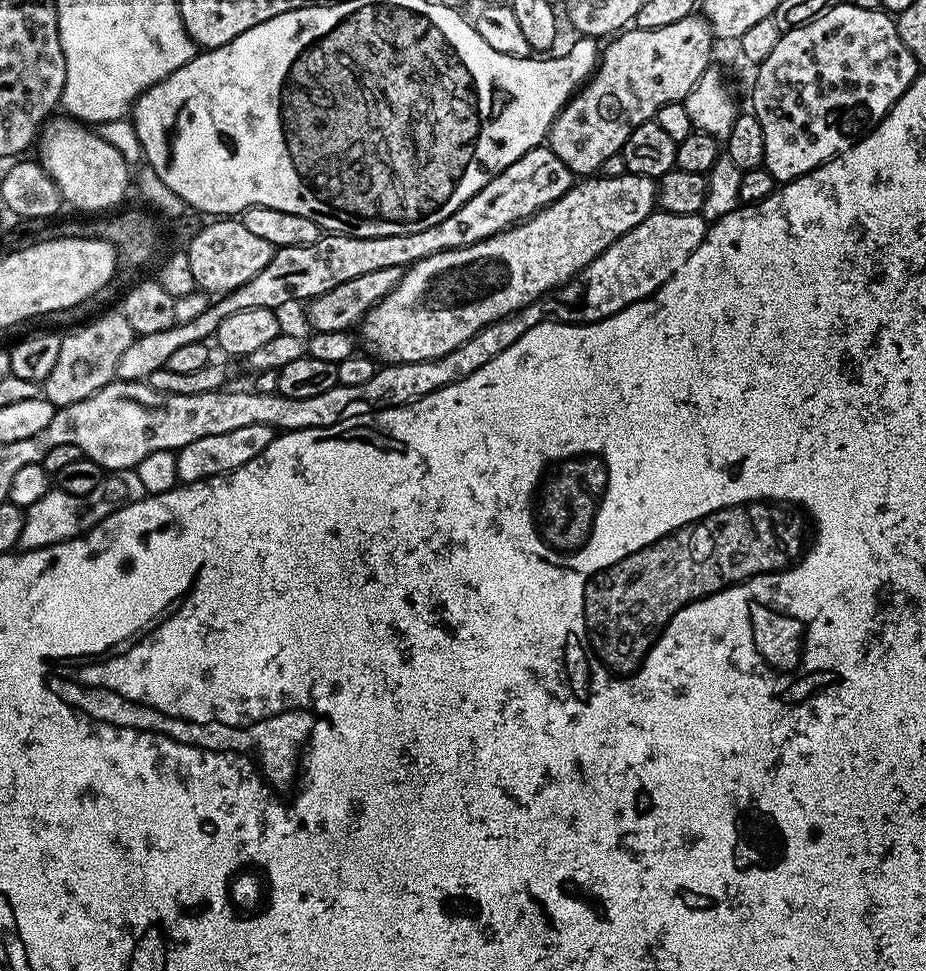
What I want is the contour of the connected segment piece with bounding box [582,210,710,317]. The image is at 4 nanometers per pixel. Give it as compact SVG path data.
M653 210L637 228L631 228L625 236L618 237L584 269L585 306L600 308L599 315L605 317L621 312L636 300L645 300L684 265L694 250L698 250L709 227L709 221L700 214L691 216Z

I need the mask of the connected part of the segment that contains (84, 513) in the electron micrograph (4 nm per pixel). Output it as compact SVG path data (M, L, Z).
M116 470L105 475L100 485L89 496L75 496L59 490L49 490L42 498L38 498L38 502L26 509L19 547L24 550L45 548L71 540L73 536L82 536L98 522L105 520L111 512L143 500L145 495L142 478L138 478L135 470Z

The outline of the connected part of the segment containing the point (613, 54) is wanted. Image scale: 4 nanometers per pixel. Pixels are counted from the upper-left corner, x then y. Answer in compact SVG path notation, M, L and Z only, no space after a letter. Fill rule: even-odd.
M693 14L674 22L674 26L657 28L637 28L629 26L619 34L613 35L603 45L598 56L596 71L592 73L587 84L568 101L568 105L554 118L552 129L548 131L547 147L552 149L562 162L580 178L588 178L599 173L600 168L612 155L623 149L626 138L638 126L653 119L658 109L667 104L679 104L687 100L702 74L710 67L712 61L712 44L714 37L703 15Z

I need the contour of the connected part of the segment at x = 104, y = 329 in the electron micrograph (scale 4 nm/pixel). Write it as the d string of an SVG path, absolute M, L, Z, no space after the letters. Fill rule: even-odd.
M120 310L108 312L73 332L63 333L60 336L58 362L54 362L54 370L50 370L42 382L43 399L50 401L57 409L69 408L74 402L82 402L113 383L117 379L118 358L122 358L133 338L130 322L126 322Z

